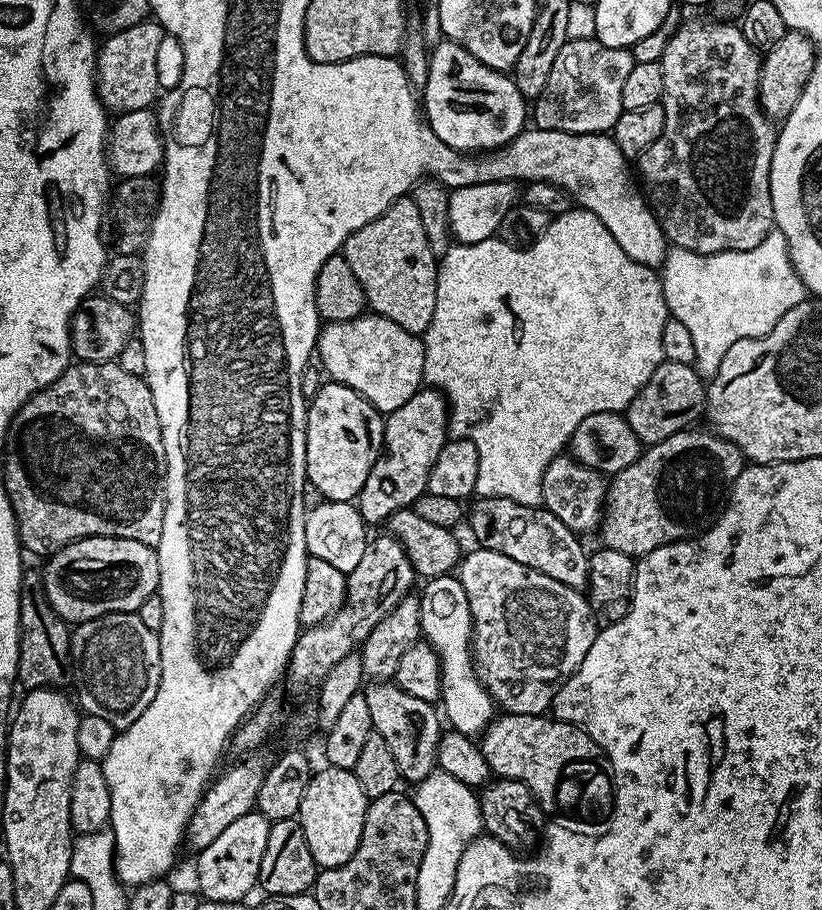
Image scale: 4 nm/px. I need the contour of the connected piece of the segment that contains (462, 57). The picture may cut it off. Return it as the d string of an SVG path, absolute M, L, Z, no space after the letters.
M444 38L441 41L436 49L431 49L428 77L422 85L422 112L426 123L432 127L432 133L461 154L479 154L510 143L526 127L526 99L519 92L513 77L478 62L470 50L455 44L453 40Z

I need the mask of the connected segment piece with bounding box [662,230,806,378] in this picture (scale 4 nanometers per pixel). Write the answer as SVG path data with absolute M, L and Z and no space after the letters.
M779 230L766 234L754 250L698 254L669 247L662 283L671 319L684 323L694 341L694 367L701 378L716 373L734 342L770 334L786 310L794 310L806 299L804 283L790 262L786 238Z

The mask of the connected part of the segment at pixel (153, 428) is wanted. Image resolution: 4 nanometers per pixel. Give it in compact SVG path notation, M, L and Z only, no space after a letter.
M118 362L107 364L69 363L68 368L50 386L35 392L24 405L17 410L8 427L8 443L3 445L4 480L2 486L10 498L14 510L16 529L20 535L20 546L25 553L47 558L59 548L72 544L87 536L117 536L130 538L134 542L156 545L162 538L162 518L164 517L164 444L162 443L162 425L158 422L158 410L154 410L152 391L144 376L135 376L122 370Z

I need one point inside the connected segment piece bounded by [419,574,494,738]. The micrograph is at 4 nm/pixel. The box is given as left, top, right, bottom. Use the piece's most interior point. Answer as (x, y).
(445, 621)

